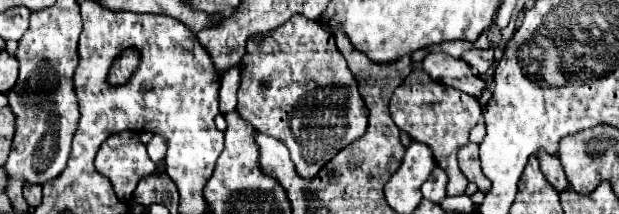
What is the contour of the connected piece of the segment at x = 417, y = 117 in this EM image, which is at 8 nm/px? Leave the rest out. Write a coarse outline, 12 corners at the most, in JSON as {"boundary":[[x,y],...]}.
{"boundary":[[412,72],[392,94],[390,114],[430,146],[466,190],[456,150],[482,116],[480,102]]}

